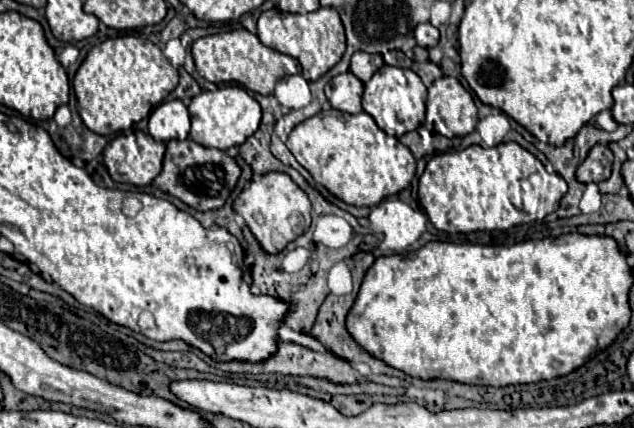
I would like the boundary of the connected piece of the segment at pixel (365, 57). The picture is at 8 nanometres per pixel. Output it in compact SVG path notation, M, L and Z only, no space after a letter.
M359 51L359 53L355 53L353 57L351 57L351 73L357 77L357 79L361 79L363 83L367 83L371 77L373 77L373 73L379 69L379 67L383 67L385 65L385 61L383 61L383 57L381 55L371 55L371 53L363 53L363 51Z

